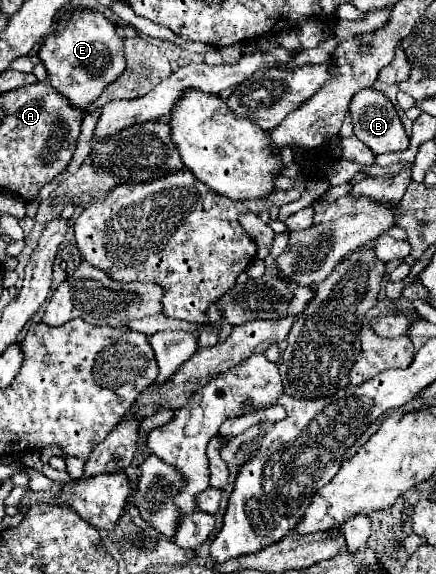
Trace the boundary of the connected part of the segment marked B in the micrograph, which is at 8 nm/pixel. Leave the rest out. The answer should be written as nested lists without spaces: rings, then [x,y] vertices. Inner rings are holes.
[[[363,89],[351,99],[351,117],[353,117],[353,133],[375,153],[395,153],[395,151],[405,151],[409,147],[409,137],[399,121],[399,115],[391,101],[373,89]]]

